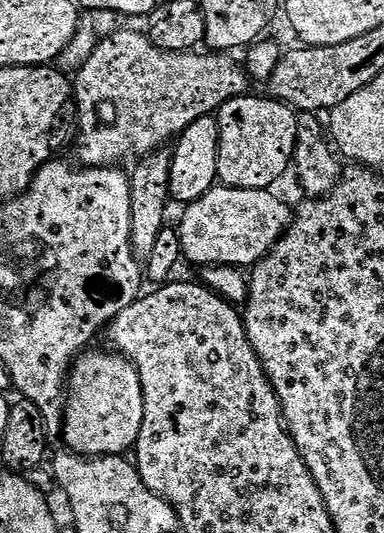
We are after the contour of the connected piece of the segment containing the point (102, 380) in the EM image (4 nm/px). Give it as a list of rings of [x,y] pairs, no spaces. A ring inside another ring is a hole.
[[[87,353],[75,362],[70,377],[70,398],[76,405],[66,407],[63,444],[72,453],[92,459],[108,454],[127,454],[135,446],[142,427],[144,400],[140,376],[135,365],[123,355],[111,357],[108,353]]]

